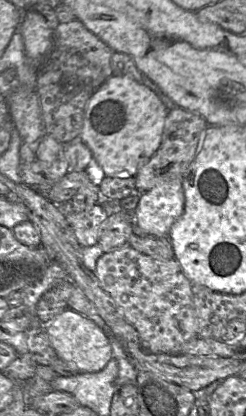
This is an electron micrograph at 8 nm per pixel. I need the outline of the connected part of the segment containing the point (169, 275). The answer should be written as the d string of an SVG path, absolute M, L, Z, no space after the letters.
M126 245L103 253L97 261L95 275L100 286L113 298L125 319L137 330L145 349L154 354L179 355L186 342L199 338L192 300L193 284L185 275L177 259L156 259Z

